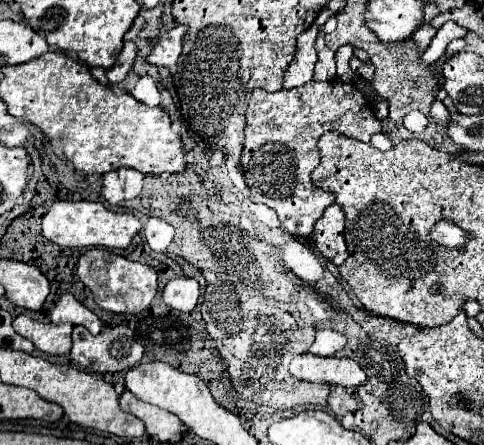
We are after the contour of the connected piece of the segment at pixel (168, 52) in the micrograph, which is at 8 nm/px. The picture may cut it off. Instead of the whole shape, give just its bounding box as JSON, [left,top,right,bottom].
[148,24,186,68]

